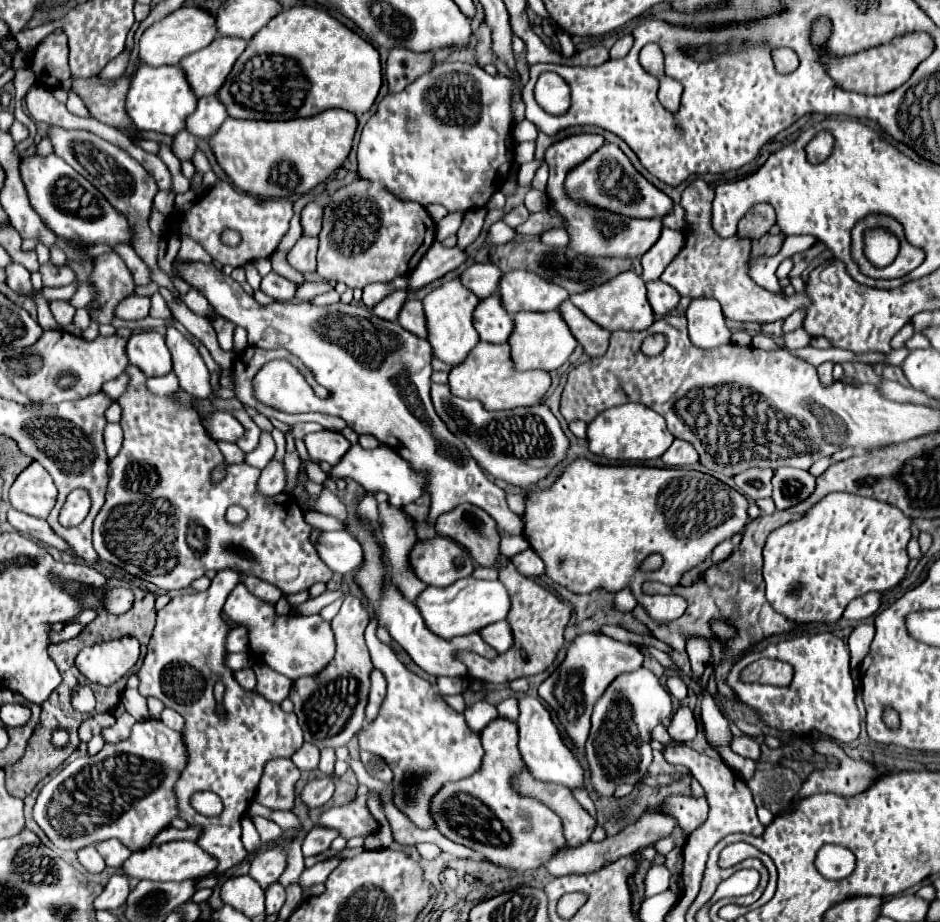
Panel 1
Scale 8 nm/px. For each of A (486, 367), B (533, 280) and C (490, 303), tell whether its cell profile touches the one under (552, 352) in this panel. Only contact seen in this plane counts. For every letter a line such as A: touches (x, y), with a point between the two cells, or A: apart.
A: touches (527, 369)
B: touches (535, 311)
C: touches (512, 330)

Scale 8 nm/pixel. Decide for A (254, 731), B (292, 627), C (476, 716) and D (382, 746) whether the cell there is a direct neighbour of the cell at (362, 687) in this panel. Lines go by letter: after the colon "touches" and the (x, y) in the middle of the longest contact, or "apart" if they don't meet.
A: touches (299, 725)
B: touches (328, 662)
C: apart
D: touches (366, 644)

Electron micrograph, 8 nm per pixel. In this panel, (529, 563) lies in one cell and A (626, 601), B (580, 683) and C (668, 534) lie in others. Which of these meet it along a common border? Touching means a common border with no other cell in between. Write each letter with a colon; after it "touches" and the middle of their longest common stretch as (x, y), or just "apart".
A: apart
B: apart
C: touches (540, 559)

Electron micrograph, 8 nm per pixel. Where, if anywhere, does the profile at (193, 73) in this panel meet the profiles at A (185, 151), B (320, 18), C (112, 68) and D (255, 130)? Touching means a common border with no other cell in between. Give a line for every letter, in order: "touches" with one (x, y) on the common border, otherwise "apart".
A: apart
B: touches (232, 68)
C: apart
D: apart

